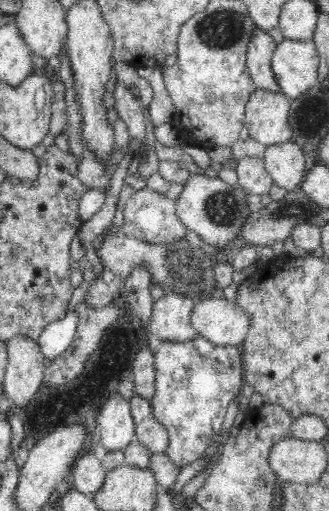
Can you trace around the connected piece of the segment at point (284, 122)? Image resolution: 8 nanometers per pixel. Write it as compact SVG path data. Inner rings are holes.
M255 86L245 105L245 126L249 137L264 147L288 141L290 137L290 98L276 91Z

